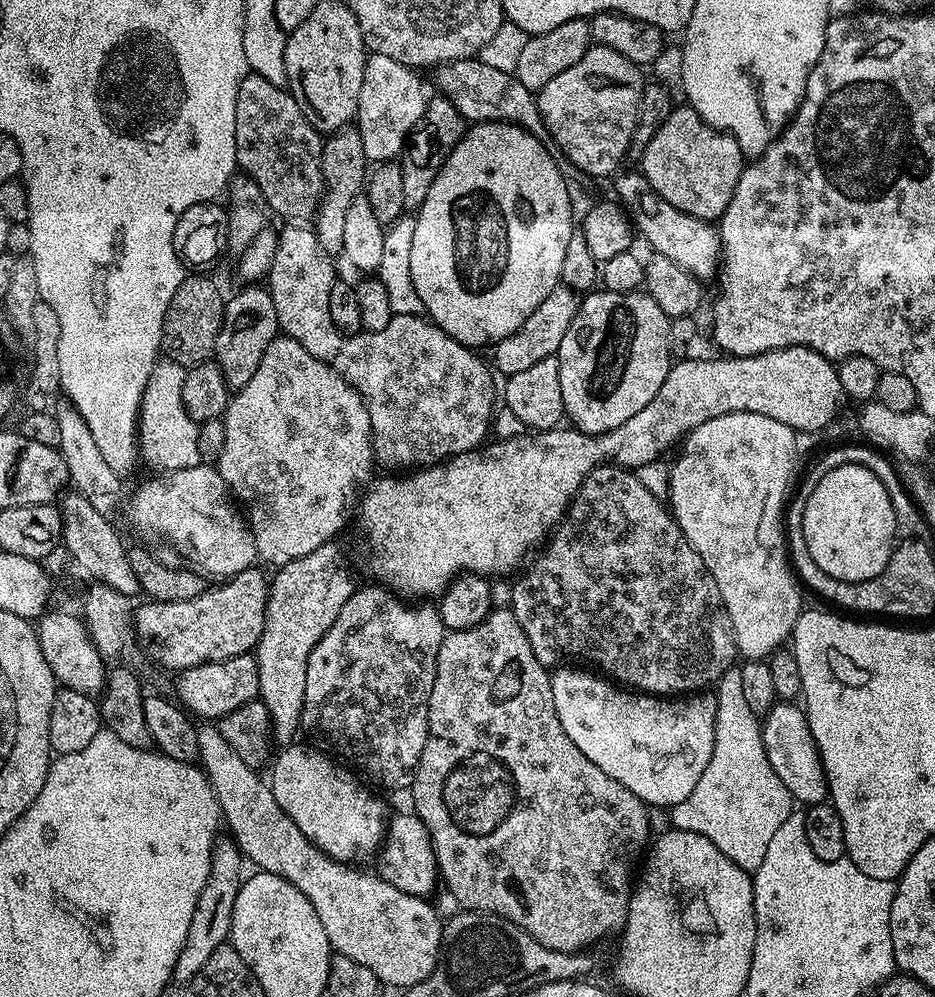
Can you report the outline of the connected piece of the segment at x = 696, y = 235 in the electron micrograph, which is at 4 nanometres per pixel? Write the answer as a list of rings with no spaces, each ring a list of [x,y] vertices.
[[[639,171],[623,172],[615,177],[615,199],[626,209],[635,231],[644,235],[645,242],[652,247],[651,251],[670,258],[670,262],[678,262],[682,270],[694,274],[701,282],[707,282],[711,276],[713,279],[722,259],[719,231],[709,221],[688,216],[678,210],[678,206],[670,206],[670,202],[658,195]]]

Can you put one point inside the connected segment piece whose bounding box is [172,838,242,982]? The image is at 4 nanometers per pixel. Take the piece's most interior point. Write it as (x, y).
(211, 927)

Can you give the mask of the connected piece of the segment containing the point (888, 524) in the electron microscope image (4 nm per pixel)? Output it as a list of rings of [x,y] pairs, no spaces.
[[[852,464],[830,470],[830,474],[826,474],[822,482],[814,486],[804,507],[802,530],[804,541],[810,550],[810,558],[814,558],[814,562],[818,562],[818,567],[826,570],[830,578],[838,578],[846,582],[872,580],[878,574],[882,574],[890,562],[892,549],[898,540],[894,506],[891,505],[886,486],[870,470]]]

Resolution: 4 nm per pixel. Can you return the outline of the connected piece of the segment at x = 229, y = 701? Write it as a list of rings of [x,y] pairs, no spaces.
[[[252,654],[226,658],[223,663],[211,663],[186,669],[175,677],[175,699],[193,717],[201,716],[201,721],[216,722],[220,717],[230,714],[230,710],[238,710],[238,706],[246,706],[257,699],[260,694],[258,686],[258,666]]]

